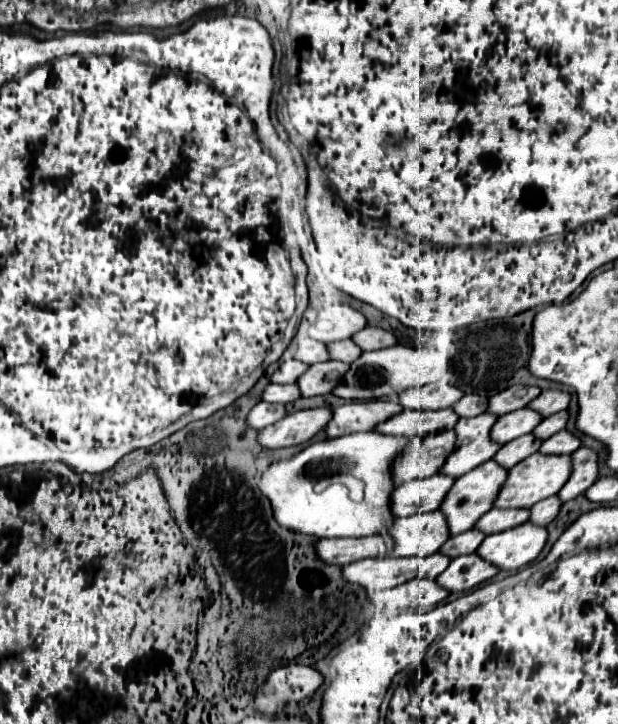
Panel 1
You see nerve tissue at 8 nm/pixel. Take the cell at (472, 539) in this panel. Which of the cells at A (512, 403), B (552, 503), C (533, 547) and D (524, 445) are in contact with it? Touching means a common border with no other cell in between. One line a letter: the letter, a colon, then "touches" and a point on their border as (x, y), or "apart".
A: apart
B: apart
C: touches (481, 542)
D: apart

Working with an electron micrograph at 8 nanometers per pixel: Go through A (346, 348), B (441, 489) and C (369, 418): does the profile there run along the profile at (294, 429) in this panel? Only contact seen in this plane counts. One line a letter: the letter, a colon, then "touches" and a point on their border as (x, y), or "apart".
A: apart
B: apart
C: touches (330, 419)

